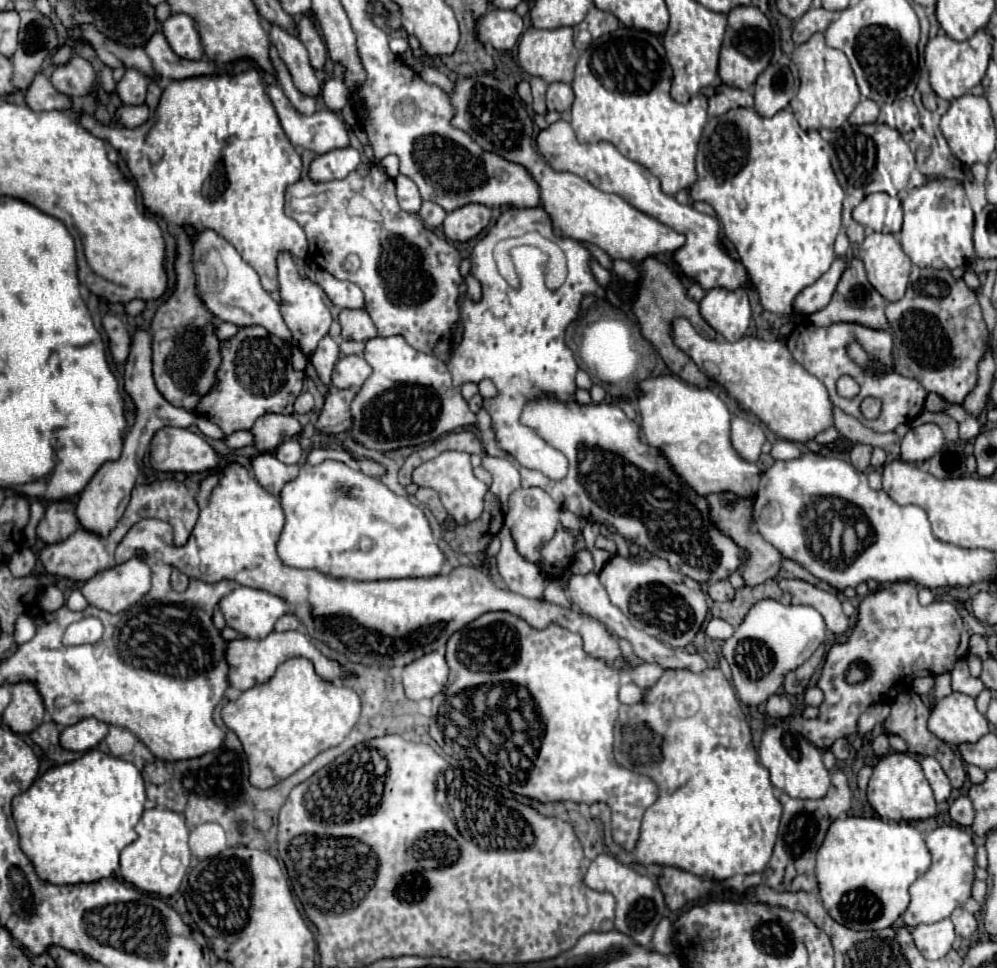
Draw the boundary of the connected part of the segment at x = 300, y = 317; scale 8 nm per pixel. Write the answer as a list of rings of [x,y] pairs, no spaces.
[[[282,252],[278,256],[278,282],[280,282],[280,310],[282,310],[282,316],[284,316],[284,322],[286,326],[290,328],[292,332],[292,338],[300,344],[300,350],[304,354],[312,354],[318,346],[318,342],[328,334],[328,328],[332,324],[332,316],[330,316],[330,310],[328,306],[324,304],[324,290],[304,278],[294,262],[294,258],[290,256],[290,252]]]

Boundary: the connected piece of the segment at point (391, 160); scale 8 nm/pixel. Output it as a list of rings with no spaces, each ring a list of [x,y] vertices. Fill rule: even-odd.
[[[394,154],[382,158],[382,160],[376,162],[376,164],[382,166],[382,170],[386,170],[386,174],[388,174],[390,178],[396,178],[396,176],[398,176],[398,158],[396,158]]]

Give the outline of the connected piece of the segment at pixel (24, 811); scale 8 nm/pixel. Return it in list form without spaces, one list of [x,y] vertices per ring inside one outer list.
[[[90,750],[86,752],[82,758],[74,760],[74,762],[68,762],[68,764],[62,764],[62,766],[56,766],[52,770],[48,770],[44,776],[36,778],[36,782],[30,786],[30,790],[22,792],[20,796],[14,796],[14,802],[12,802],[12,818],[16,822],[16,830],[18,830],[18,836],[20,836],[20,848],[22,852],[28,856],[28,860],[34,864],[34,870],[36,874],[50,882],[50,884],[80,884],[80,882],[98,882],[102,878],[110,878],[120,866],[118,866],[118,856],[120,852],[138,838],[134,826],[138,824],[142,812],[144,812],[144,802],[146,802],[146,790],[144,790],[144,780],[142,780],[142,774],[140,770],[128,762],[128,760],[122,760],[122,758],[114,758],[106,752],[100,752],[100,750]]]

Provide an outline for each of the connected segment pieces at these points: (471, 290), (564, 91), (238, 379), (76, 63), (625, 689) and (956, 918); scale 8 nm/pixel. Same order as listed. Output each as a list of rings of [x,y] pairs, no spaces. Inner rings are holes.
[[[469,275],[468,277],[466,277],[465,282],[468,287],[467,295],[473,301],[479,301],[482,296],[481,284],[472,275]]]
[[[554,82],[554,84],[548,86],[548,92],[546,92],[546,104],[548,104],[548,110],[566,112],[566,110],[570,110],[572,102],[574,102],[574,92],[572,92],[570,84]]]
[[[244,326],[230,340],[222,342],[222,366],[218,368],[218,386],[202,396],[196,414],[218,424],[224,434],[250,430],[262,414],[292,414],[293,405],[302,392],[304,371],[292,368],[290,344],[260,326]]]
[[[74,56],[72,62],[58,66],[52,76],[50,82],[52,86],[66,96],[84,96],[92,90],[92,84],[96,80],[96,72],[92,68],[92,64],[80,56]]]
[[[626,682],[626,684],[620,688],[618,698],[620,698],[622,704],[634,706],[634,704],[642,702],[642,688],[640,688],[640,686],[634,686],[634,682]]]
[[[966,908],[954,910],[954,914],[950,916],[950,920],[954,922],[954,928],[956,928],[956,932],[958,932],[962,938],[970,936],[970,934],[976,930],[976,926],[978,926],[976,916],[974,916],[972,912],[968,912]]]

